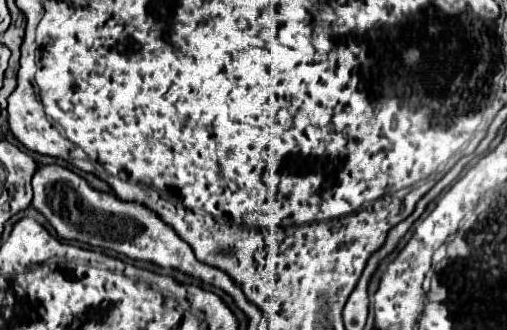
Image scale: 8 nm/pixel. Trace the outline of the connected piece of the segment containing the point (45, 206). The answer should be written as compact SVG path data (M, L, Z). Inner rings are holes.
M48 163L48 165L38 167L32 177L32 187L34 187L32 207L38 209L50 221L50 225L56 229L60 237L88 243L94 247L112 249L130 259L140 259L140 261L156 263L160 267L180 269L232 295L236 305L242 311L260 311L256 305L250 305L250 301L246 301L246 295L242 293L242 289L238 289L238 285L234 285L234 281L230 281L226 273L210 265L202 265L202 261L196 261L186 241L182 241L178 233L174 233L170 225L166 225L152 209L146 209L146 205L138 205L138 201L136 203L122 201L110 191L92 189L84 177L80 177L72 169L62 167L58 163Z

